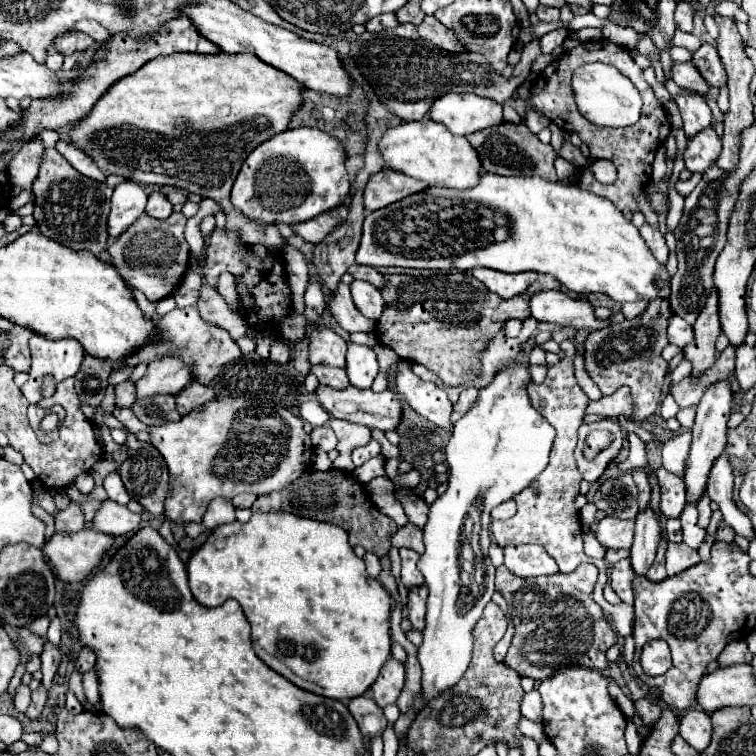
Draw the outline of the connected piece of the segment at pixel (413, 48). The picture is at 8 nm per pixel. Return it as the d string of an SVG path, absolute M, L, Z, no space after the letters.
M410 23L398 25L390 31L382 31L378 35L376 33L370 35L368 31L362 33L362 35L356 35L354 31L348 31L348 39L352 43L352 59L356 61L362 75L370 81L370 85L372 85L374 93L378 95L378 99L382 101L382 105L386 105L390 111L400 115L404 121L424 119L424 115L432 107L432 101L436 101L436 97L442 97L444 93L450 93L450 91L454 91L454 93L476 93L476 95L488 97L492 101L506 103L514 95L514 91L524 83L524 79L528 77L528 73L532 69L532 63L540 55L540 39L530 41L524 49L524 59L520 59L520 63L514 67L512 77L506 79L500 73L496 73L482 55L476 55L476 53L448 53L448 51L442 51L442 49L436 49L428 41L422 41L420 35L418 35L416 25L410 25Z

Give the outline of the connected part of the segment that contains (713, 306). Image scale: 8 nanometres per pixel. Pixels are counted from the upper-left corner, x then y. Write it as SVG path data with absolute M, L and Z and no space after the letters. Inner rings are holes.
M712 289L704 309L700 311L700 317L694 323L694 341L688 343L688 347L684 347L686 359L694 363L694 377L702 375L714 363L714 343L720 333L722 329L718 317L718 293L716 289Z

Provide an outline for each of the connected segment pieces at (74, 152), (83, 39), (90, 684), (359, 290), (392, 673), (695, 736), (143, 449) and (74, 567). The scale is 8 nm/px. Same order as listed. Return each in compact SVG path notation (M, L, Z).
M58 141L58 143L56 143L56 149L64 155L64 159L66 159L68 163L72 163L72 167L74 167L78 173L82 173L82 175L86 175L86 177L90 177L90 179L96 179L96 181L104 181L104 179L106 179L106 175L98 169L98 165L96 165L82 149L74 147L72 143L68 143L68 141Z
M68 31L60 37L56 37L56 41L54 41L54 49L62 55L72 55L76 51L86 51L92 45L94 45L92 37L88 37L86 33L80 33L80 31Z
M92 667L88 673L84 673L84 693L86 699L90 699L92 703L96 703L98 697L98 677L96 677L96 667Z
M354 281L350 285L350 289L352 289L354 305L360 309L360 313L370 319L380 319L380 315L384 311L384 299L382 299L380 289L376 289L374 285L368 285L364 281Z
M388 659L388 663L382 667L378 679L372 685L372 697L378 707L386 707L396 703L400 691L404 687L404 665L396 659Z
M690 709L680 719L680 735L686 743L690 743L698 753L706 749L712 739L712 721L710 715L702 709Z
M128 433L128 459L120 467L122 483L132 499L136 499L152 515L164 513L168 493L168 467L160 451L150 443L138 441Z
M82 529L78 533L56 533L50 541L46 541L44 553L56 567L56 579L74 583L84 581L88 571L92 573L102 563L102 557L112 543L112 535Z

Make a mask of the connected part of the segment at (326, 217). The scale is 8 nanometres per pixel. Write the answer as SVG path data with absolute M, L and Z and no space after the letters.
M342 205L342 207L336 207L332 211L326 211L326 213L318 215L318 217L314 217L312 221L294 225L292 229L302 239L318 245L320 241L324 241L324 237L328 233L332 233L332 229L336 229L336 225L342 225L346 221L346 215L348 215L348 209L344 209L344 205Z

